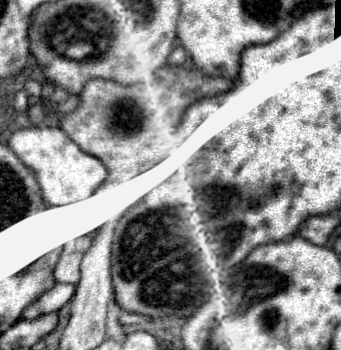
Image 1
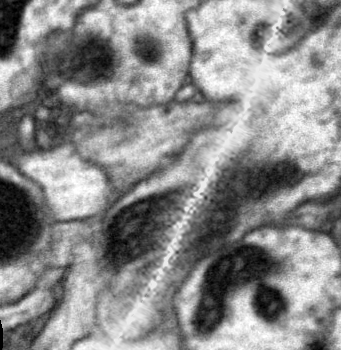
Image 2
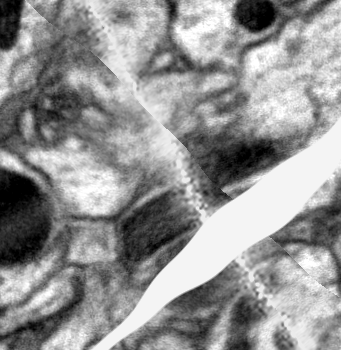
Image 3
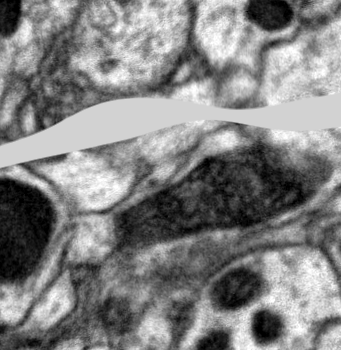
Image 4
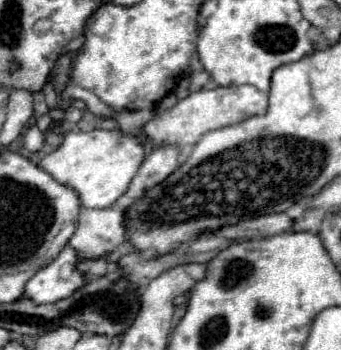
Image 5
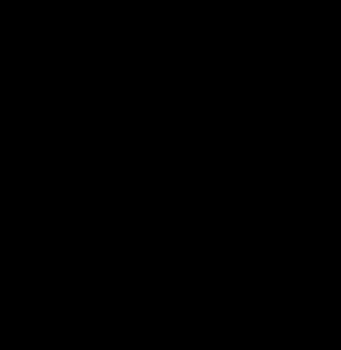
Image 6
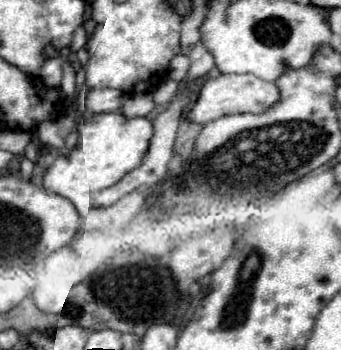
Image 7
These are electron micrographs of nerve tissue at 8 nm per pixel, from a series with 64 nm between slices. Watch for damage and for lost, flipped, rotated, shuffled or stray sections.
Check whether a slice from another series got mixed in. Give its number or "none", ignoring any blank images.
none

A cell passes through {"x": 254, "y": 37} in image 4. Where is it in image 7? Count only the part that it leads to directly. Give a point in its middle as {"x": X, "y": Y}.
{"x": 260, "y": 34}

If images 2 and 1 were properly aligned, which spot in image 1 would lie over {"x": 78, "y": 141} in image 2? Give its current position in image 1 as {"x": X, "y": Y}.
{"x": 77, "y": 126}

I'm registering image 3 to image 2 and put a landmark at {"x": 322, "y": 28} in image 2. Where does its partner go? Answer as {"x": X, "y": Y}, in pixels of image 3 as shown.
{"x": 297, "y": 14}

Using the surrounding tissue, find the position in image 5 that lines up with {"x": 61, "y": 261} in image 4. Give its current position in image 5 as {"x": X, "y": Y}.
{"x": 59, "y": 251}

